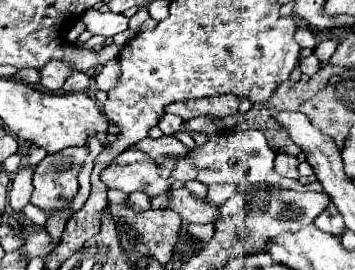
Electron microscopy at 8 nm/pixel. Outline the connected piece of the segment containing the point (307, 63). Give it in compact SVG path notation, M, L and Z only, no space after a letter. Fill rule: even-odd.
M312 54L312 56L308 56L308 58L302 58L298 68L300 68L300 72L302 72L302 74L312 76L316 70L320 70L320 62L318 62L318 58Z

